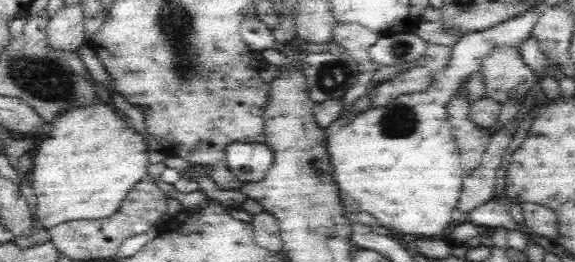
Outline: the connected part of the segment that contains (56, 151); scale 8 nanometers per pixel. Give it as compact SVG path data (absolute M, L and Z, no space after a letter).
M99 102L91 106L69 108L48 124L48 132L39 139L28 177L37 197L38 223L45 229L71 221L94 221L117 212L127 193L143 179L148 179L147 141L133 129L129 118L121 116L113 103Z

